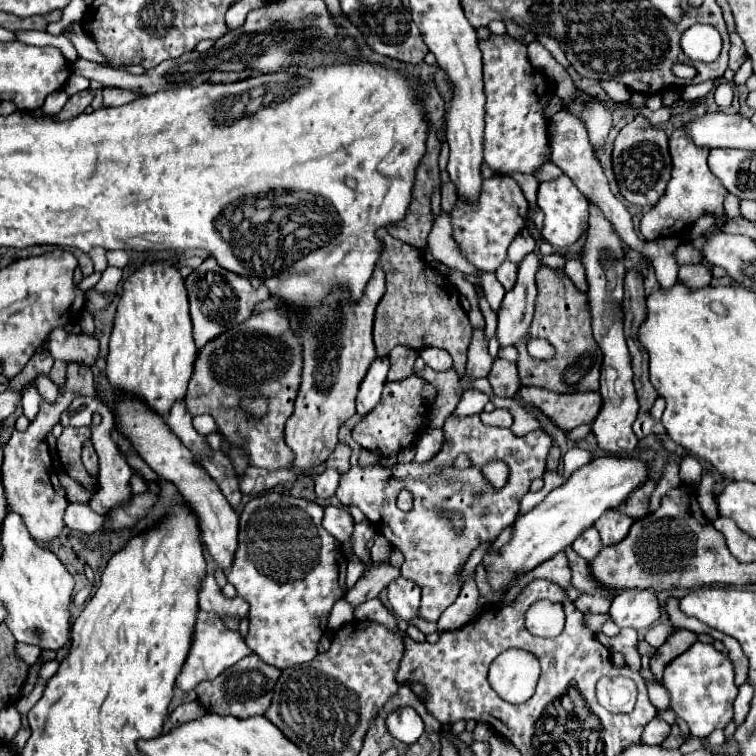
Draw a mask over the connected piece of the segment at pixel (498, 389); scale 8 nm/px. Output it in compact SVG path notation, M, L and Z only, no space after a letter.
M496 359L488 375L488 381L498 397L514 397L520 387L516 363L510 363L506 359Z

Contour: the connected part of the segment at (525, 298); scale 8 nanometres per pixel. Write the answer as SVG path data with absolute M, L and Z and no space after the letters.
M536 253L524 257L518 267L518 281L502 301L498 311L496 339L500 349L514 345L520 339L528 339L528 327L534 315L536 303L536 273L540 269L540 259Z

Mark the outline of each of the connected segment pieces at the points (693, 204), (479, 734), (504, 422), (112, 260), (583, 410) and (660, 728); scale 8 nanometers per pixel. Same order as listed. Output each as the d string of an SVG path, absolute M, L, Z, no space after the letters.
M674 131L670 137L670 153L672 153L672 179L666 187L666 193L640 221L640 233L646 237L646 241L684 233L702 217L702 213L710 213L720 221L726 219L722 203L728 191L722 187L722 183L712 175L712 171L706 165L708 149L694 147L694 143L690 143L690 139L682 135L682 131Z
M476 723L474 731L472 731L474 741L488 741L492 735L494 735L494 729L490 725L486 725L486 729L484 729L484 723Z
M494 409L492 413L480 413L482 423L496 425L496 427L510 427L512 425L512 413L508 409Z
M108 251L108 265L114 265L118 269L126 267L128 263L128 253L126 251Z
M520 387L518 393L524 403L540 409L562 431L572 431L578 425L592 423L602 405L602 397L596 393L558 395L540 387Z
M654 717L644 729L642 729L642 743L646 745L660 745L666 735L670 733L670 725L666 721L660 721L658 717Z

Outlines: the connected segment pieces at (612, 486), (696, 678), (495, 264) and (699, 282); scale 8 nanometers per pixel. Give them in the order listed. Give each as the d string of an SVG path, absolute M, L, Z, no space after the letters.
M602 455L574 471L560 487L550 491L540 505L536 505L530 513L514 523L512 539L500 549L500 553L484 557L492 587L502 589L518 571L530 571L554 557L558 551L564 551L568 545L574 543L576 537L592 527L606 509L618 507L650 477L654 477L652 467L642 459L634 459L628 455Z
M696 641L688 651L670 661L664 669L662 685L670 693L670 707L688 723L692 737L702 739L732 721L732 703L738 693L734 685L734 665L724 653L716 651L714 645Z
M494 175L486 179L476 205L464 205L464 201L456 201L456 207L450 215L454 229L452 235L464 257L480 271L496 271L506 259L508 245L526 227L526 207L528 203L520 185L508 175Z
M688 263L688 265L682 265L680 271L678 271L678 279L684 281L688 287L706 287L710 285L712 281L712 273L708 267L704 267L702 263Z

